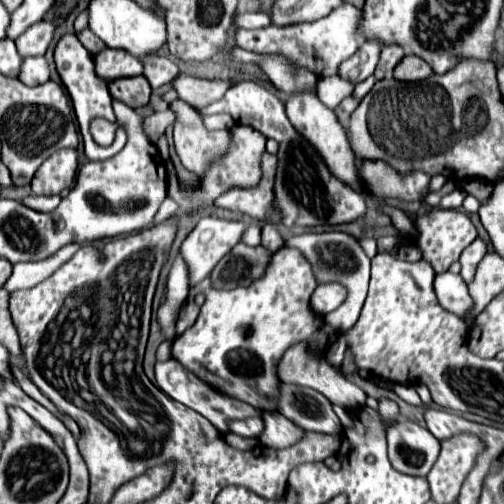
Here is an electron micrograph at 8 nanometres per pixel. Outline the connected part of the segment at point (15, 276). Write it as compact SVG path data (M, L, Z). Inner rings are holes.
M69 244L65 248L61 248L55 256L41 260L41 262L21 262L13 266L13 274L7 280L7 290L15 292L15 290L27 290L33 288L35 284L39 284L41 280L45 280L47 276L51 276L59 266L63 266L77 250L81 248L81 244Z

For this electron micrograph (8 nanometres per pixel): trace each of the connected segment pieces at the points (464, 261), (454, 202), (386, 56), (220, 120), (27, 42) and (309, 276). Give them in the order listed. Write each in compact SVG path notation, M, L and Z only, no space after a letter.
M475 240L473 244L469 244L463 250L459 262L461 262L461 276L463 276L465 282L471 282L471 276L475 274L475 268L477 268L477 264L483 258L485 252L487 252L487 246L485 246L483 240Z
M457 188L457 190L449 192L447 196L443 196L441 206L443 206L443 208L461 208L461 204L463 204L465 196L467 196L467 192L465 192L465 190L461 190L461 188Z
M385 46L385 48L381 50L379 64L377 64L373 76L375 76L377 80L387 78L387 76L393 72L393 68L397 66L397 62L399 62L403 56L405 56L405 52L403 52L401 46Z
M211 114L203 118L203 124L207 130L225 130L235 124L235 120L229 114Z
M41 20L33 26L29 26L17 40L17 52L19 56L27 58L27 56L43 56L51 38L53 38L53 30L55 24L49 20Z
M283 246L271 256L265 274L259 280L255 280L251 286L237 290L207 288L205 304L201 306L197 322L173 340L171 354L187 370L191 370L197 378L213 386L217 392L235 400L243 400L245 404L251 404L257 410L275 412L279 404L279 384L281 384L277 366L283 354L287 352L287 348L291 348L297 342L307 342L307 350L311 354L325 354L325 350L329 350L339 336L335 328L331 328L323 320L323 316L317 316L311 310L309 298L315 286L317 286L317 278L305 256L297 248Z

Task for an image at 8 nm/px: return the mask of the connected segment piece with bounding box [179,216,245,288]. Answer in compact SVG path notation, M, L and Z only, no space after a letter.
M205 216L185 238L179 252L189 268L189 286L197 286L209 276L217 262L241 240L243 222Z

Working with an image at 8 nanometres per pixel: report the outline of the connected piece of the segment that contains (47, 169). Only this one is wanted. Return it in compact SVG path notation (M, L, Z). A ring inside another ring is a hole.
M59 150L55 156L49 156L33 176L31 188L33 194L59 194L65 188L71 188L77 174L77 152Z

